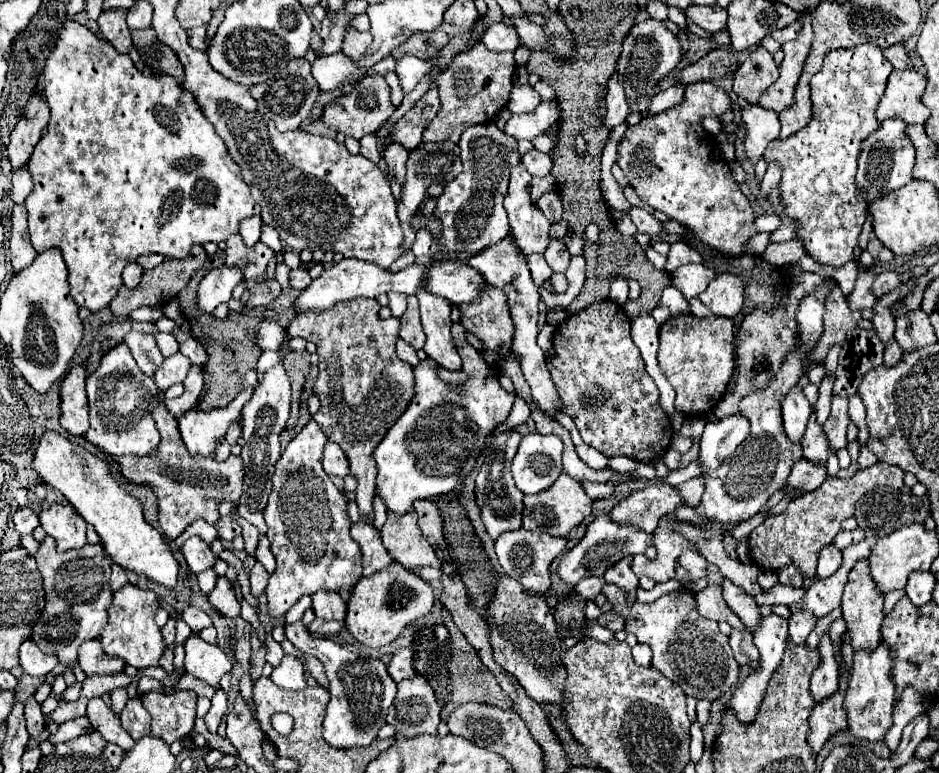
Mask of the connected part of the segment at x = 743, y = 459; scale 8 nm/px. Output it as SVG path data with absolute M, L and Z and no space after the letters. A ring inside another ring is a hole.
M788 355L788 359L784 359L784 363L780 365L778 375L770 381L766 389L754 391L752 395L746 395L740 401L738 413L750 421L750 435L734 451L734 455L726 459L726 463L722 463L716 471L704 475L706 491L696 511L712 519L712 523L706 525L708 529L728 531L726 525L734 527L756 515L762 509L762 505L786 485L792 465L802 459L800 443L790 443L790 439L786 439L784 435L780 411L784 395L798 383L802 375L804 375L804 355Z

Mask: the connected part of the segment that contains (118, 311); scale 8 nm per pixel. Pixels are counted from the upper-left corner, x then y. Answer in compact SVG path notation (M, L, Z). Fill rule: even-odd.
M196 245L192 247L192 251L188 253L186 259L166 259L160 267L156 269L150 269L150 271L144 271L142 273L142 281L138 283L138 287L134 289L128 289L128 287L120 287L118 295L112 299L110 303L110 311L116 315L116 317L124 317L128 315L130 311L138 309L138 307L144 307L144 305L150 305L150 307L160 307L160 305L166 305L170 299L174 299L190 281L190 277L202 267L202 263L206 261L206 251L202 245Z

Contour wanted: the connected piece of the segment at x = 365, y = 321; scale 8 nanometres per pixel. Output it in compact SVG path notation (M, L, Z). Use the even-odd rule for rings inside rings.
M350 299L348 303L336 303L328 311L304 311L304 315L296 315L290 323L290 337L302 337L306 341L316 343L318 347L318 379L314 383L314 395L320 399L320 411L314 415L316 423L322 427L326 437L338 443L346 457L350 459L350 471L356 475L358 487L354 491L360 517L366 521L374 519L372 499L374 499L374 483L376 483L376 463L372 453L376 445L384 439L388 429L400 419L406 411L408 403L414 395L414 367L400 361L396 355L396 339L400 329L400 319L390 317L382 321L378 317L380 303L376 299Z

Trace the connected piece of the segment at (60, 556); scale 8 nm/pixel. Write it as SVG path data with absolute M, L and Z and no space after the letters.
M46 537L40 543L40 549L34 555L42 581L44 581L44 593L46 593L46 607L44 613L40 617L40 621L32 627L32 635L30 639L48 655L64 655L64 663L66 665L74 665L78 659L78 649L82 643L96 639L96 635L100 635L100 631L104 629L106 621L108 621L108 613L106 607L110 607L112 603L112 591L110 591L110 559L104 553L102 545L84 545L80 549L72 549L72 551L64 551L58 553L56 551L56 543Z

